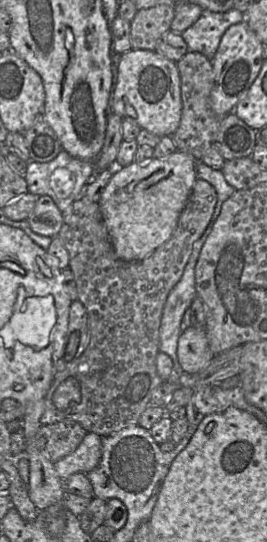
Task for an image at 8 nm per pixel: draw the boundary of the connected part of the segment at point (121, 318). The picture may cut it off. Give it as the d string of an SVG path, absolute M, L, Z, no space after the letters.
M196 179L189 200L182 211L177 226L164 244L139 261L124 261L116 255L99 203L84 194L64 212L58 237L69 253L69 269L73 272L78 299L88 314L89 344L82 355L66 370L55 374L45 396L41 425L51 425L63 420L78 422L87 432L101 437L113 435L138 424L140 416L150 405L155 388L164 382L157 373L156 357L159 351L159 328L167 297L181 279L190 258L194 243L202 236L213 215L217 202L215 188L205 180Z

